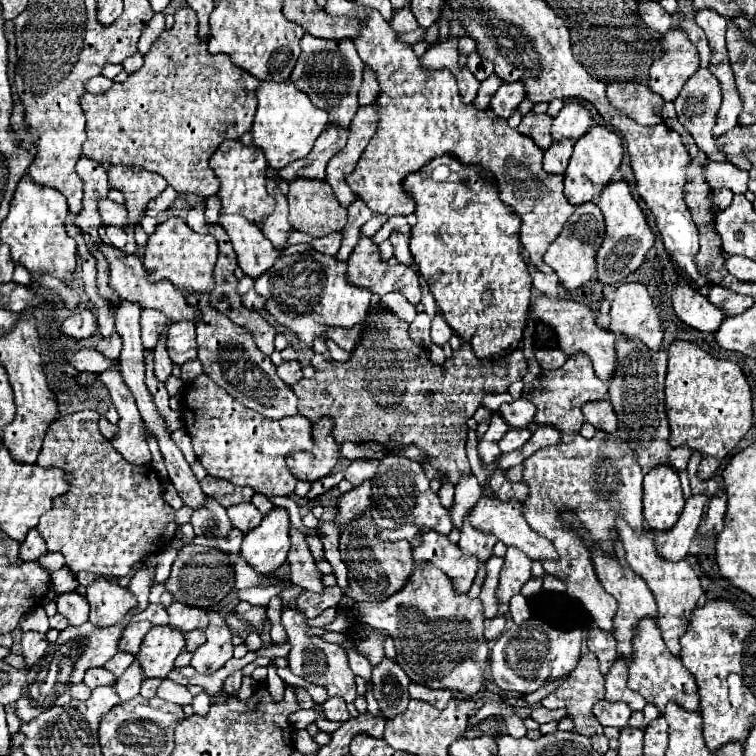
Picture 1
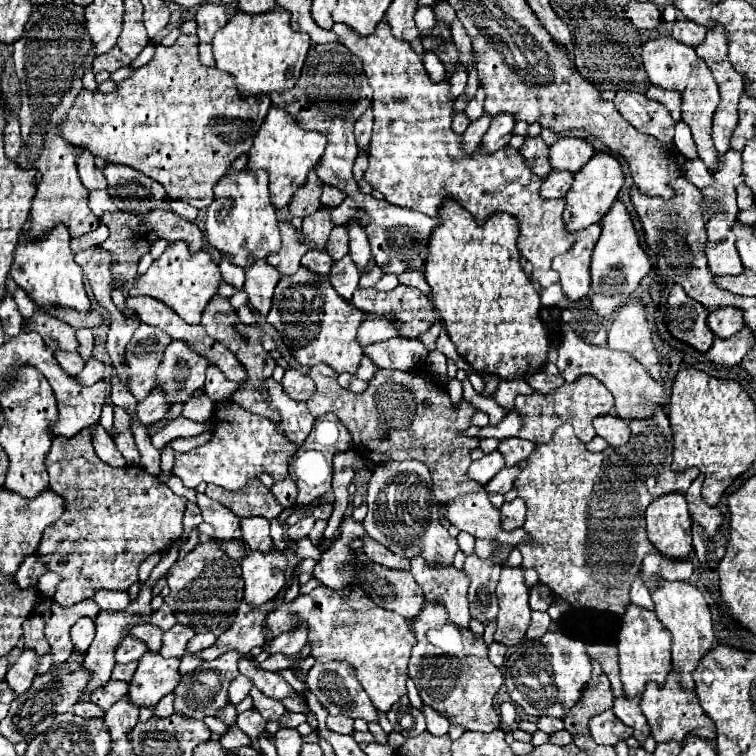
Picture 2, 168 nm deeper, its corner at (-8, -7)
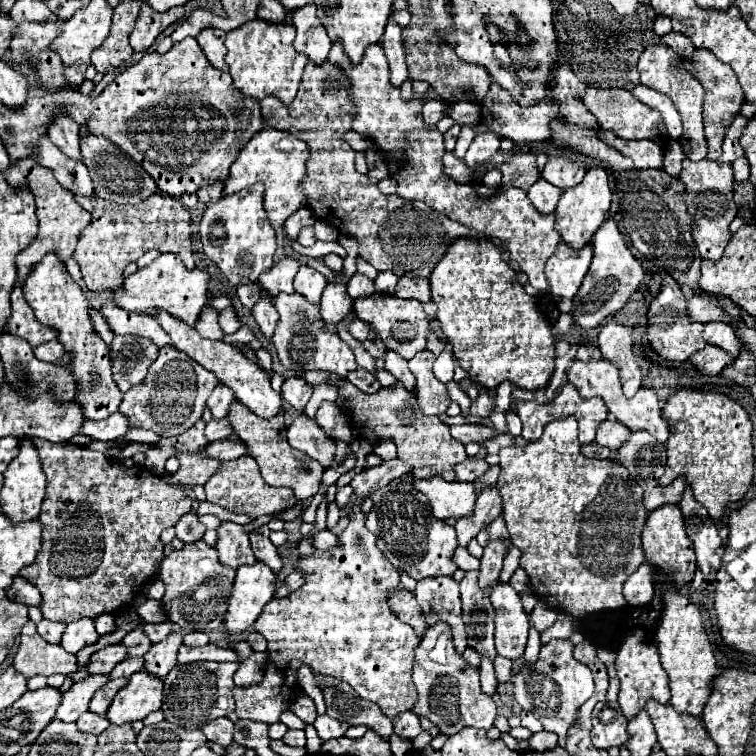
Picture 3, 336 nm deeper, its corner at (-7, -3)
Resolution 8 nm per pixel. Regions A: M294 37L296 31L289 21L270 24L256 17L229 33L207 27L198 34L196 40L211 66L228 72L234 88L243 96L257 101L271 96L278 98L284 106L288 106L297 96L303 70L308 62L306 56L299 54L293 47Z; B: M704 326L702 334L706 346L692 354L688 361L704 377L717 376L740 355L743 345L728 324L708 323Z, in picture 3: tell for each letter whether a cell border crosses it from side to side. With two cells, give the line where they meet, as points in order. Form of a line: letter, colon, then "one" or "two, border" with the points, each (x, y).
A: two, border (226, 33), (224, 39), (224, 46), (226, 48), (224, 61), (228, 71)
B: two, border (706, 344), (720, 347), (733, 359)

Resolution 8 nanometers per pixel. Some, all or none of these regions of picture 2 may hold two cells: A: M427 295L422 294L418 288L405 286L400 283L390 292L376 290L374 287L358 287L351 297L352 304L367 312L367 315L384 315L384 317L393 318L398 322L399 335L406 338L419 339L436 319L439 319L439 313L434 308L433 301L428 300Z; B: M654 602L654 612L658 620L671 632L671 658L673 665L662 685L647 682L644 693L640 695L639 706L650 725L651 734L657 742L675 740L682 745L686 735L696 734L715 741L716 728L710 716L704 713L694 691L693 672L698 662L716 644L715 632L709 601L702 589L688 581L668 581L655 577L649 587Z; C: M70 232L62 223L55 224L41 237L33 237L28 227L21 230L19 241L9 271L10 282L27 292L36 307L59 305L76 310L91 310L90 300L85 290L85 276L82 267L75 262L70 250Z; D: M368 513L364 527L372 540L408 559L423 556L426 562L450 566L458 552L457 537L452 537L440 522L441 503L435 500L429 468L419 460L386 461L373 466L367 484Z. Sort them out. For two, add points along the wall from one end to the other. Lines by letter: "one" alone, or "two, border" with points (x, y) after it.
A: one
B: two, border (672, 667), (680, 672), (679, 682), (684, 687), (693, 690)
C: one
D: one

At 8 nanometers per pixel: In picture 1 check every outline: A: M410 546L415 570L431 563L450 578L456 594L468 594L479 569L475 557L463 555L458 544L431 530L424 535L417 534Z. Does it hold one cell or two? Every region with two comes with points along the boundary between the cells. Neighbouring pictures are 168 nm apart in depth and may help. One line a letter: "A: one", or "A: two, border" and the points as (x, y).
A: one

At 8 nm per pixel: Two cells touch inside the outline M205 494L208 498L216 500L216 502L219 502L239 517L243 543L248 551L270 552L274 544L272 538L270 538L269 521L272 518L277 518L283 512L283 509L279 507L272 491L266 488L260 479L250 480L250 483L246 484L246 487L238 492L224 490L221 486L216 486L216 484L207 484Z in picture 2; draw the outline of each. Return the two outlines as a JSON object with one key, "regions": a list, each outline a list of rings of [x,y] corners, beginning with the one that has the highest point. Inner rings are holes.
{"regions":[[[[260,479],[250,480],[250,483],[238,492],[224,490],[216,484],[207,484],[205,494],[211,500],[216,500],[216,502],[228,508],[239,519],[263,516],[270,521],[283,512],[272,491],[266,488]]],[[[244,517],[240,519],[239,524],[243,543],[248,551],[270,552],[270,549],[274,547],[267,518]]]]}

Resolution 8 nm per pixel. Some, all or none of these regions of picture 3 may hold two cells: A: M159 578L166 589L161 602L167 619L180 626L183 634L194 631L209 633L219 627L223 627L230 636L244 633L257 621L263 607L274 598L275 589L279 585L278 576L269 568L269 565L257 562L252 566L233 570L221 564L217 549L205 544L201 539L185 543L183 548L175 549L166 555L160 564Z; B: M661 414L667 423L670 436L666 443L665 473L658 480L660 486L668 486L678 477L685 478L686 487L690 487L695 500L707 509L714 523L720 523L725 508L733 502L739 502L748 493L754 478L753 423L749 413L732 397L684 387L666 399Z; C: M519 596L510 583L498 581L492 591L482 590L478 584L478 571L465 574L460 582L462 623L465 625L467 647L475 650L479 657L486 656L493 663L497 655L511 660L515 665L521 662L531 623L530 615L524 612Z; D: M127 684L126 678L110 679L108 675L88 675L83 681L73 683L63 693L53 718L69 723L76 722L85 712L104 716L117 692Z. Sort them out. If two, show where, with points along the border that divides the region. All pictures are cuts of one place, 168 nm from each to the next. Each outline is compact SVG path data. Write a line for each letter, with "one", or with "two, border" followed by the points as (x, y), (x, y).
A: two, border (236, 570), (228, 596), (225, 599), (225, 613), (221, 621), (222, 626)
B: one
C: two, border (491, 591), (488, 599), (493, 609), (493, 642), (495, 651), (498, 654)
D: two, border (109, 679), (92, 694), (87, 706), (88, 711)

